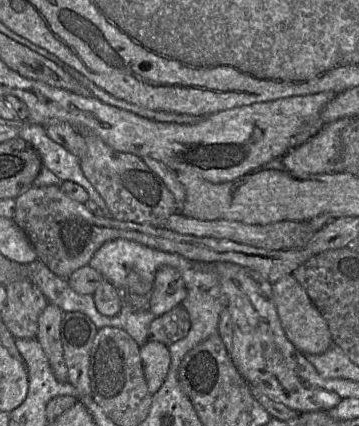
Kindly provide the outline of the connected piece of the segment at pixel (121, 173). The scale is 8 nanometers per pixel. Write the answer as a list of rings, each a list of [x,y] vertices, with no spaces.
[[[91,133],[83,135],[87,153],[80,159],[80,167],[105,201],[112,218],[162,227],[170,216],[179,212],[179,205],[173,194],[140,157],[119,152]]]

